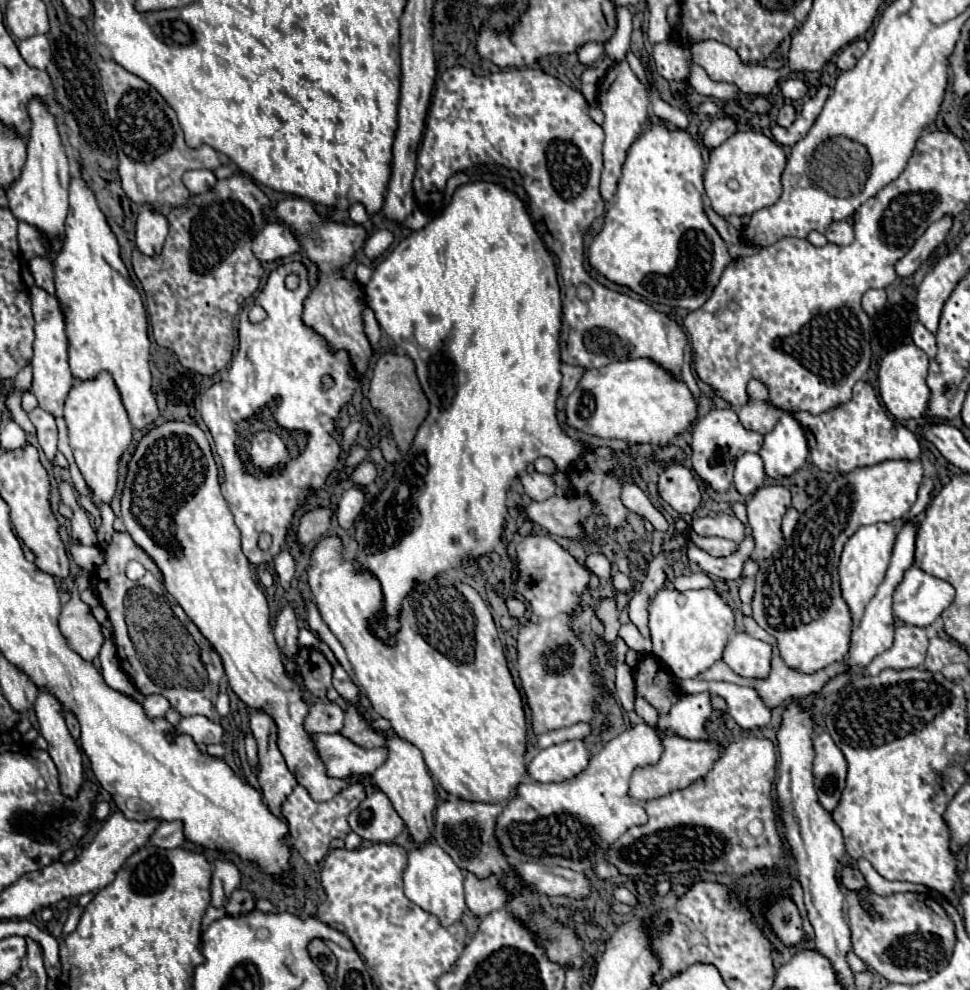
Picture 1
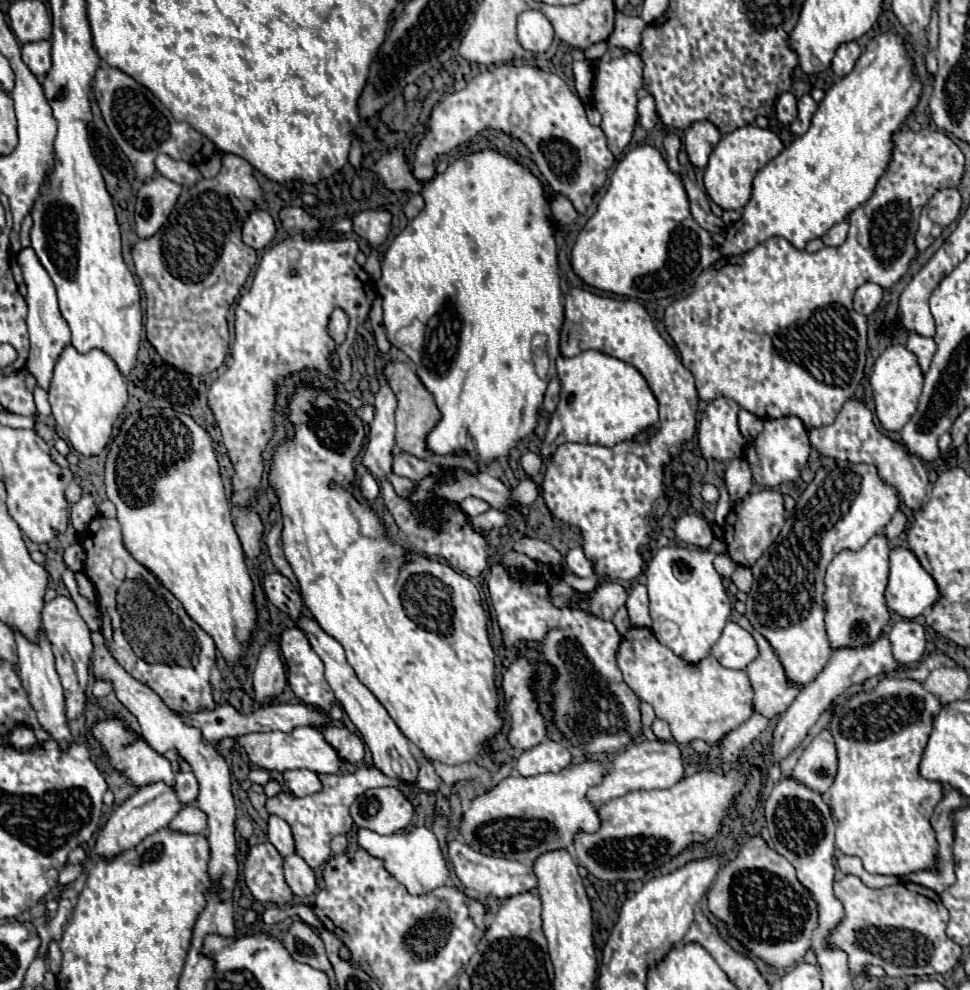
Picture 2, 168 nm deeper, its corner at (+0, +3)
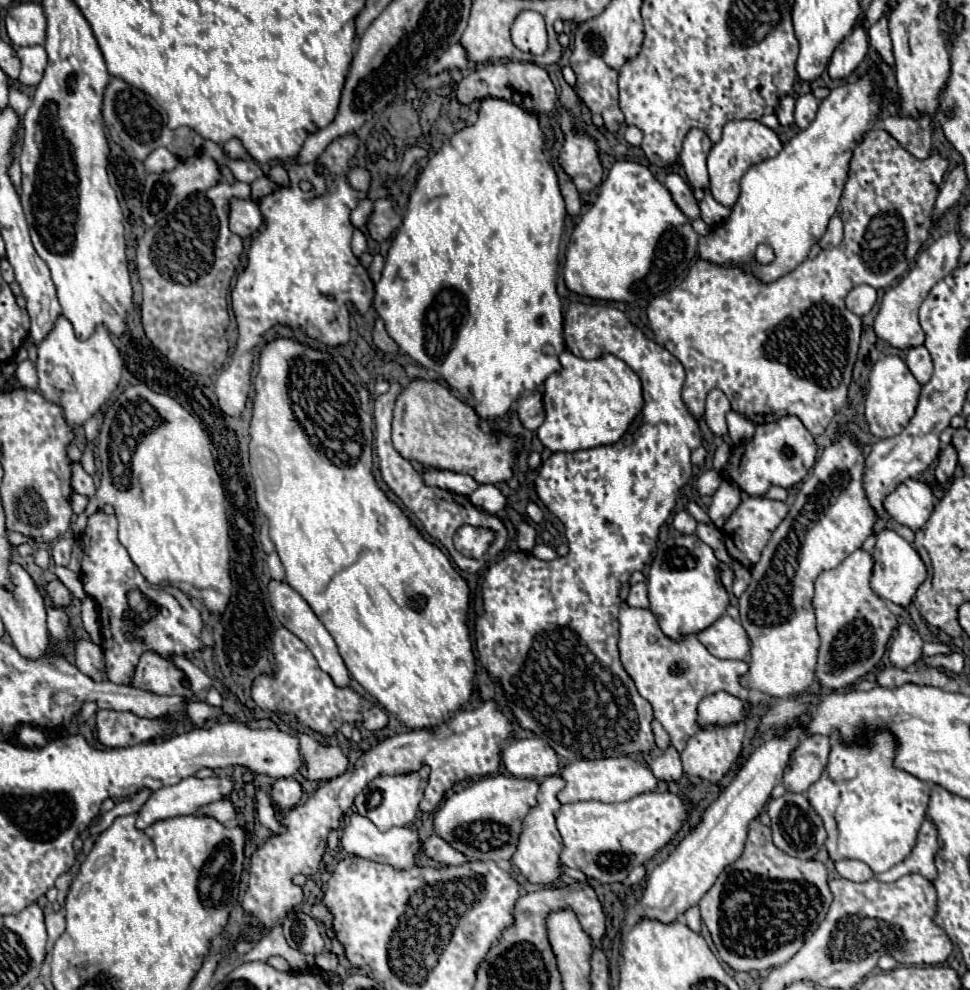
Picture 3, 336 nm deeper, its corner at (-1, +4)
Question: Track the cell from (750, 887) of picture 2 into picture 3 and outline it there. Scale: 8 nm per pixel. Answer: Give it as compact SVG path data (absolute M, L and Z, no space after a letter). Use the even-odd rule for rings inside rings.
M756 819L750 825L742 857L728 865L728 869L720 873L716 883L702 897L700 913L712 935L716 951L726 965L730 965L734 971L762 971L788 961L788 957L792 957L808 937L812 937L812 933L818 929L818 921L824 921L830 903L832 893L828 887L826 865L816 859L796 859L786 855L774 845L772 831Z

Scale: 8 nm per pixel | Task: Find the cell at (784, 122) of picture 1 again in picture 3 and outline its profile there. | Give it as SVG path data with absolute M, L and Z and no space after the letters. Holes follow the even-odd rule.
M782 97L780 105L776 107L776 117L780 121L780 125L792 125L794 123L794 99L792 97Z

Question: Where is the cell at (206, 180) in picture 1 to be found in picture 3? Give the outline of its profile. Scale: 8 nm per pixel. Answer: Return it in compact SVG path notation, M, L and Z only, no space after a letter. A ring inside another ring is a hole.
M158 147L144 159L144 167L148 173L166 173L176 167L176 157L166 147Z

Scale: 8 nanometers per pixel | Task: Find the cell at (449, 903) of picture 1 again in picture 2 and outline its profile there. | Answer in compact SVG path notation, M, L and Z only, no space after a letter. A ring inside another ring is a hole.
M417 826L411 832L405 834L391 834L391 836L381 836L371 830L359 830L357 832L357 842L361 848L365 848L369 854L375 858L383 858L387 870L413 894L429 894L431 890L439 886L447 886L451 882L449 878L449 864L445 860L445 854L431 830L425 826Z

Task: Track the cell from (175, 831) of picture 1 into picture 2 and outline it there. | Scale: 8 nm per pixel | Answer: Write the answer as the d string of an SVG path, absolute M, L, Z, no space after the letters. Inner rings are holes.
M185 806L167 826L173 832L183 834L207 834L207 816L197 806Z

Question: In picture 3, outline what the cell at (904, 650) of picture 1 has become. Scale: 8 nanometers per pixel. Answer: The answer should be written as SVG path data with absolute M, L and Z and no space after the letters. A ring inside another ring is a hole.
M900 625L892 643L890 643L890 663L898 669L908 669L920 657L922 657L922 639L920 639L920 635L912 627Z

